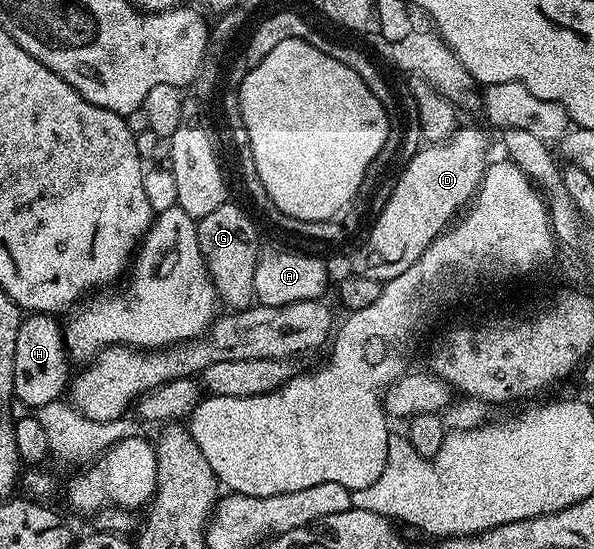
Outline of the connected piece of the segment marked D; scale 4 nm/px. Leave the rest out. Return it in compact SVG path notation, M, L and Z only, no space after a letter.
M459 126L454 129L449 140L440 144L430 144L423 152L416 153L407 162L406 169L396 176L394 189L384 210L380 210L373 217L374 225L371 226L366 241L355 250L353 275L385 282L396 278L396 274L404 274L404 270L408 270L408 266L412 266L416 258L420 258L420 254L428 250L430 243L441 236L451 221L471 203L479 184L482 183L482 177L486 175L487 167L486 136L478 128Z

